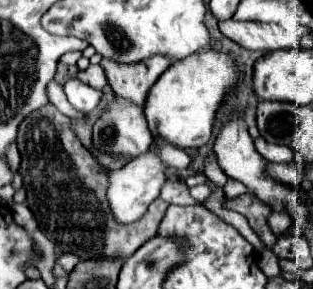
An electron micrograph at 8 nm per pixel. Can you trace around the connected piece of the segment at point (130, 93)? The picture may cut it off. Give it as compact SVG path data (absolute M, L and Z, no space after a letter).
M154 55L140 63L118 63L114 59L102 59L100 65L116 95L122 95L140 107L144 107L148 89L170 67L166 55Z

